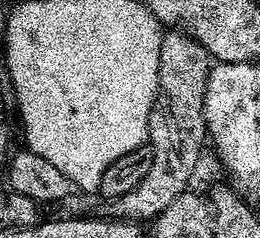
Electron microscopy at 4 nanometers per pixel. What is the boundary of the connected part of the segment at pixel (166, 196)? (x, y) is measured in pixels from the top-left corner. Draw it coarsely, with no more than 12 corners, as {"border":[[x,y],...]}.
{"border":[[162,35],[149,174],[110,215],[154,221],[190,187],[207,142],[212,57]]}

